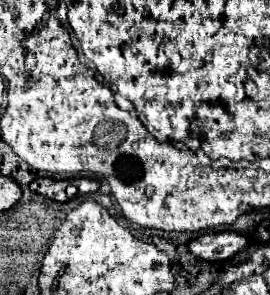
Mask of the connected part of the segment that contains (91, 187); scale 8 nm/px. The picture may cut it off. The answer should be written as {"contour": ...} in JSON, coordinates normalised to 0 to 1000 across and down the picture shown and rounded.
{"contour":[[[326,600],[274,607],[274,627],[289,634],[289,654],[348,654],[370,634],[370,620],[356,607],[326,607]]]}

